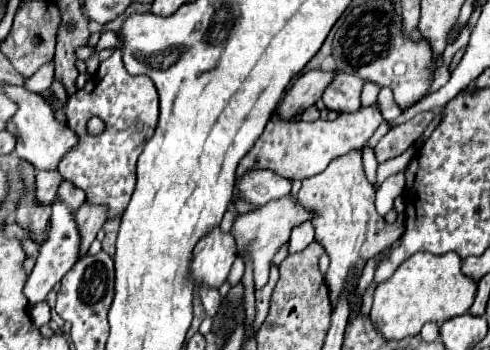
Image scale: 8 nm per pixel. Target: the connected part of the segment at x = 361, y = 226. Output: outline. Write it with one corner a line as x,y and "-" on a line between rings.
351,151
343,157
337,157
335,161
329,163
329,167
323,173
305,179
297,199
299,199
301,205
311,209
313,213
319,213
313,219
313,225
315,225
317,243
323,245
325,253
331,259
331,265
325,273
331,309
337,305
349,277
353,277
353,283
351,283
347,301
349,301
349,307
355,307
355,303
359,301
357,283
359,283
359,277
361,277
365,263
371,257
375,257
377,253
381,253
385,247
393,245
401,237
405,217
399,215
399,219
393,225
387,225
385,219
381,215
377,215
375,191
369,185
369,181
365,179
365,171
363,171
359,151

